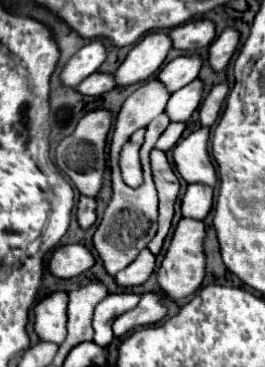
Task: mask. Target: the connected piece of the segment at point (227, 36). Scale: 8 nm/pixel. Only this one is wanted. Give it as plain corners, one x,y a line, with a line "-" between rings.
227,27
211,45
209,49
209,63
215,71
223,71
231,57
235,55
239,45
239,31
235,27

